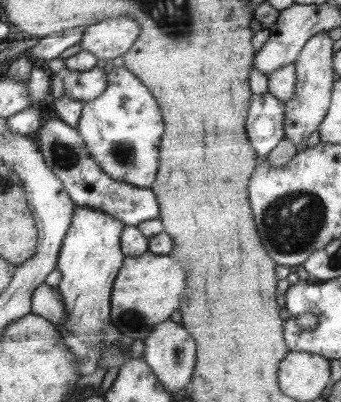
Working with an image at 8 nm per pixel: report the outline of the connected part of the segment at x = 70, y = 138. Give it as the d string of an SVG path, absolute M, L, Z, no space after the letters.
M45 119L38 132L37 144L46 162L64 182L66 193L72 197L76 206L85 206L107 212L125 222L137 226L145 220L159 218L161 209L151 188L142 188L127 182L114 180L100 168L89 155L84 139L79 132L60 119Z

